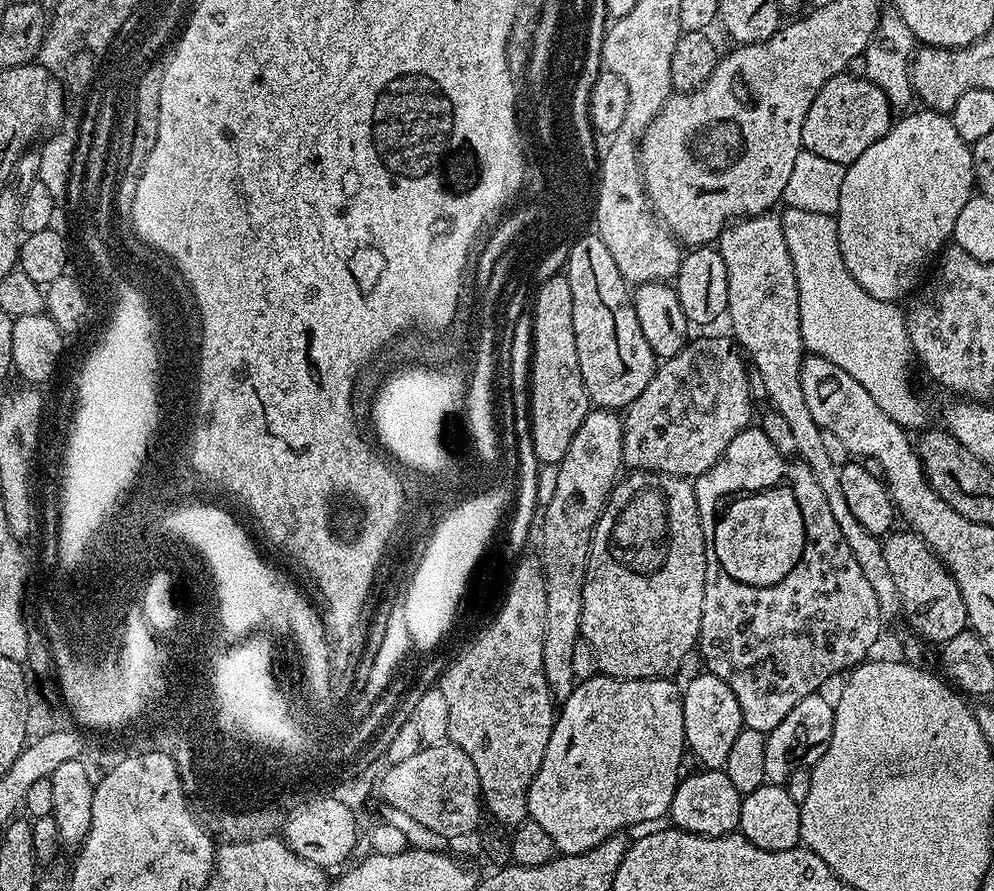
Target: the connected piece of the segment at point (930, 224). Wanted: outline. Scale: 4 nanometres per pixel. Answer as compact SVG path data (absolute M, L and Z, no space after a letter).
M909 111L904 114L909 116L901 120L899 117L870 150L845 167L842 178L842 194L835 215L842 258L854 282L879 300L903 301L921 283L926 269L951 241L954 222L958 222L962 206L974 195L976 175L972 169L971 147L954 130L945 113L919 111Z

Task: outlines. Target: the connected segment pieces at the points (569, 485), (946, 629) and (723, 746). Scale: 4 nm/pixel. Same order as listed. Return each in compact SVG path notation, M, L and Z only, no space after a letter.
M607 408L589 410L582 426L578 426L578 434L574 434L574 442L570 442L570 450L566 450L566 458L562 458L557 467L554 498L542 508L542 519L545 522L542 567L546 590L542 666L550 694L556 702L570 698L578 683L573 669L573 651L574 642L582 639L582 586L588 565L588 543L592 540L592 530L596 527L604 503L608 501L621 475L620 468L624 464L623 437L624 422L615 411Z
M893 530L882 540L886 566L894 574L894 586L898 588L900 611L921 641L942 646L969 627L962 590L958 590L958 582L954 582L944 563L932 553L932 547L916 532L903 531Z
M707 670L701 671L701 676L696 676L682 688L684 698L684 742L689 753L692 752L701 760L703 767L708 770L723 769L726 758L730 758L730 750L734 750L734 742L738 742L738 734L745 728L742 718L742 706L738 706L738 698L734 698L734 690Z

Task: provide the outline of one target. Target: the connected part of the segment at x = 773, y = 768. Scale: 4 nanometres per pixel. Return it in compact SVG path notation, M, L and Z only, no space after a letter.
M824 694L807 696L802 698L802 702L798 702L798 706L794 706L794 710L790 710L790 714L786 714L786 718L782 718L782 722L778 722L778 726L774 726L772 732L765 735L766 742L766 781L770 784L787 785L789 782L788 775L796 772L799 768L810 770L822 758L822 754L826 754L826 750L830 746L830 738L834 734L834 704L831 699L827 700Z

